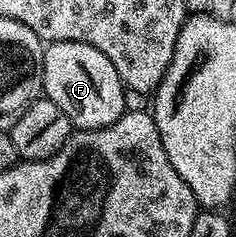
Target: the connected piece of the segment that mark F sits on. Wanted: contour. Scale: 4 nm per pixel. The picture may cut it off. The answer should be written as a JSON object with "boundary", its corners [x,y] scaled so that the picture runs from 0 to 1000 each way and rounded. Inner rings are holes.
{"boundary":[[[220,173],[178,211],[178,384],[191,422],[237,435],[271,485],[288,485],[318,549],[419,544],[492,519],[538,473],[534,397],[492,283],[441,232],[373,181]]]}

